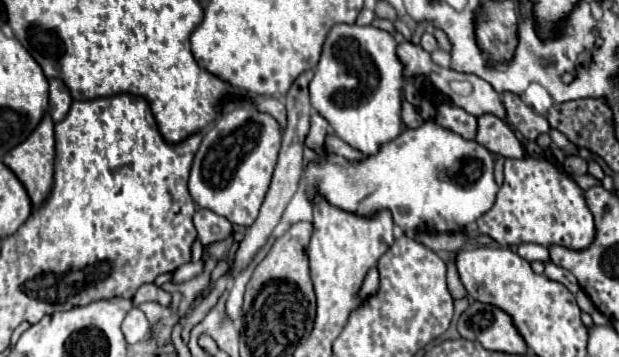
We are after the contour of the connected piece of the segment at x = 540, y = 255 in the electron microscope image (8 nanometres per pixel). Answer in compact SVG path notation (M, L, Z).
M522 243L518 247L518 255L526 261L540 261L540 263L548 263L550 261L550 251L548 247L542 245L534 245L534 243Z

